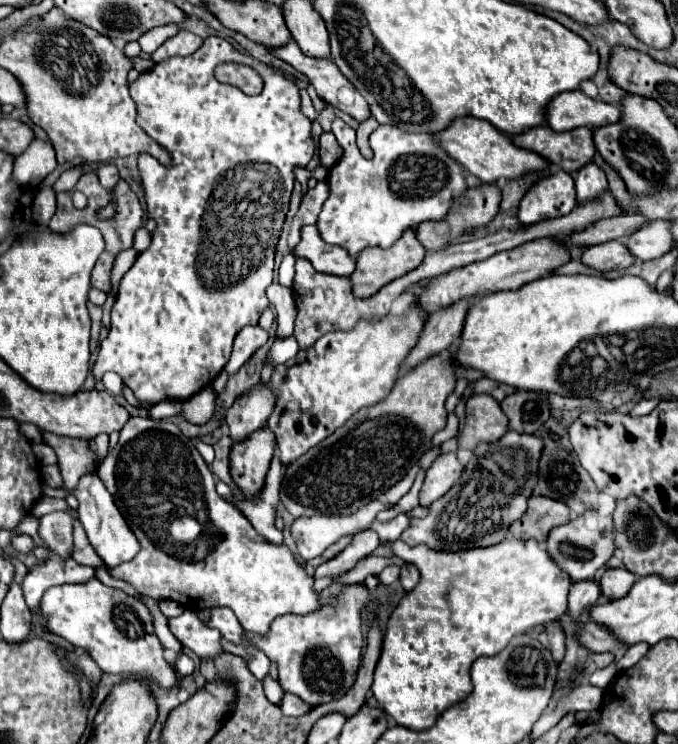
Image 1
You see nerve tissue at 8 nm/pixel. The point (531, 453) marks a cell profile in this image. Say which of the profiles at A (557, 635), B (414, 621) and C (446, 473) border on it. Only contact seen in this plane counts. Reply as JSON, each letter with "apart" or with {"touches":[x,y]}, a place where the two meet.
{"A":"apart","B":{"touches":[450,551]},"C":{"touches":[450,488]}}

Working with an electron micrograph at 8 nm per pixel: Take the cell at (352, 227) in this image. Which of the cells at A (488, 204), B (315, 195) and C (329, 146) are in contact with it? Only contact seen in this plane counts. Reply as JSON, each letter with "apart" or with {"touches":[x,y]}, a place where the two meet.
{"A":{"touches":[446,214]},"B":{"touches":[325,201]},"C":{"touches":[340,145]}}

